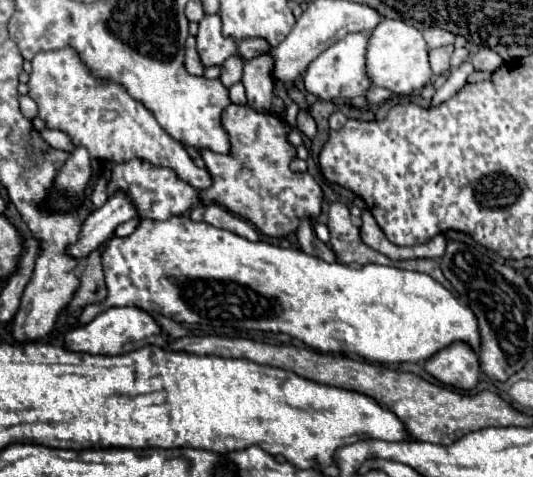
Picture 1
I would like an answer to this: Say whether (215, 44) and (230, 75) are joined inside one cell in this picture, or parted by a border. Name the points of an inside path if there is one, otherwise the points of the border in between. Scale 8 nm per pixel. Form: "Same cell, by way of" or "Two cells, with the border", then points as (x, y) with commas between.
Two cells, with the border (222, 65), (223, 62), (227, 60), (227, 58), (230, 58), (231, 56), (233, 56), (233, 54), (237, 53)

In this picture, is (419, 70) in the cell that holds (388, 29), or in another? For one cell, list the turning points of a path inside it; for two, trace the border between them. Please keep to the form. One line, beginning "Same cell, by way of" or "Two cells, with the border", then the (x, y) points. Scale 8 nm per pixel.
Same cell, by way of (397, 51)

